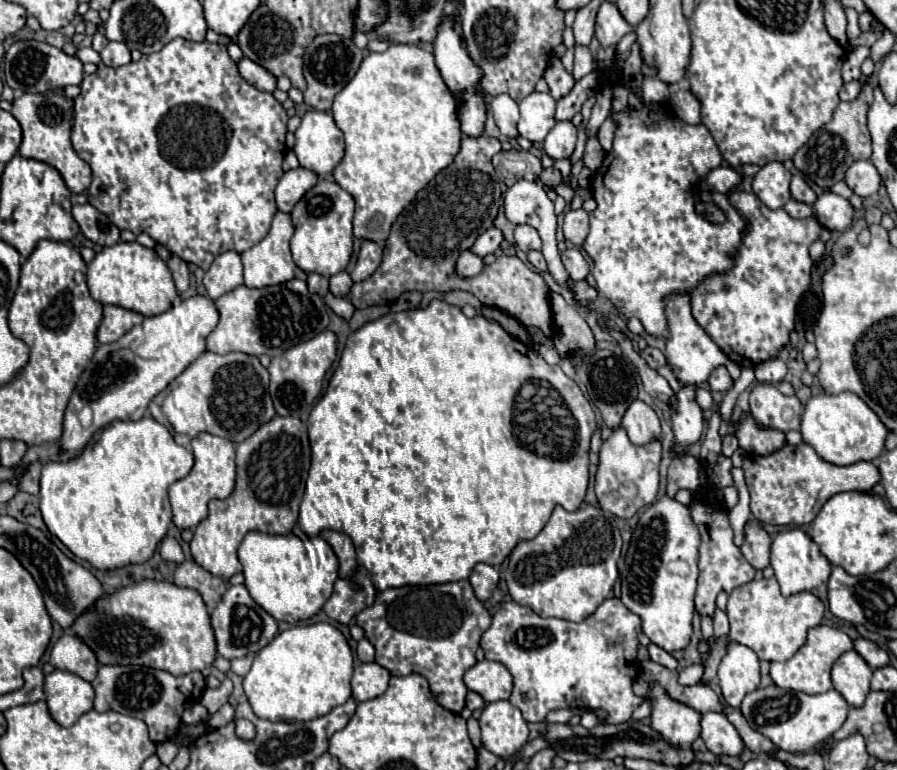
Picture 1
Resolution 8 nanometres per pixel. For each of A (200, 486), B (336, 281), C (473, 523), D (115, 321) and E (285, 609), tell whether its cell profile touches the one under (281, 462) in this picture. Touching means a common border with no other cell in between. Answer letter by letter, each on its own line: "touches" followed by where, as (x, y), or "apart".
A: touches (226, 496)
B: apart
C: touches (308, 470)
D: apart
E: touches (261, 532)

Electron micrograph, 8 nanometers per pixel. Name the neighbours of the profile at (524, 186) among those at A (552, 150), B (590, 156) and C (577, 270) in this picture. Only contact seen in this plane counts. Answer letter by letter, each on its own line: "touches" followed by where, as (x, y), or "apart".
A: apart
B: apart
C: touches (565, 267)

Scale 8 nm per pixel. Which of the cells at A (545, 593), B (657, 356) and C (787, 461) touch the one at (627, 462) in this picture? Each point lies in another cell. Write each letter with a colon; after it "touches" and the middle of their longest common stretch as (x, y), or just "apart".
A: touches (607, 510)
B: apart
C: apart

